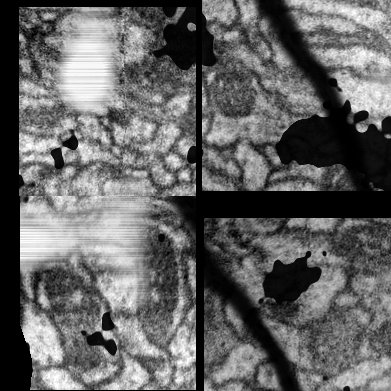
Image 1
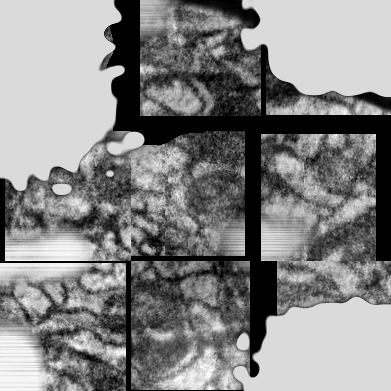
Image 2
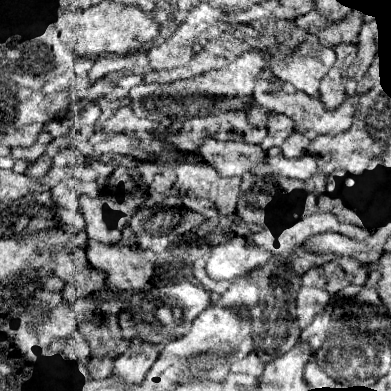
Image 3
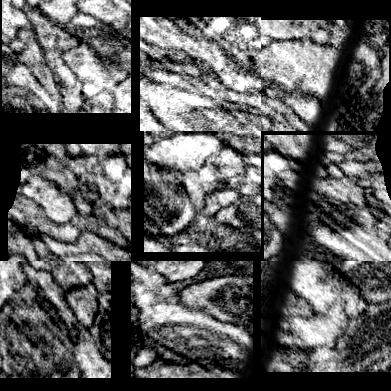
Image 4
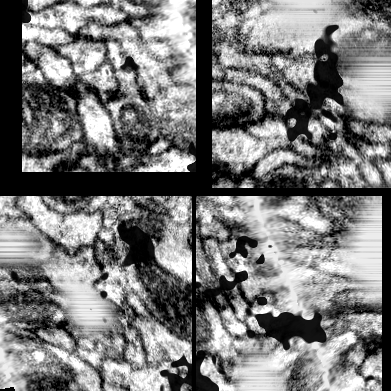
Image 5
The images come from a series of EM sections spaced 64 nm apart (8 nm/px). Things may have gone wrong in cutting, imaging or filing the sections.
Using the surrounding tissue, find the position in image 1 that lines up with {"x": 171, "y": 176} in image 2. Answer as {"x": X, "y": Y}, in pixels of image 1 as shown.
{"x": 131, "y": 56}

